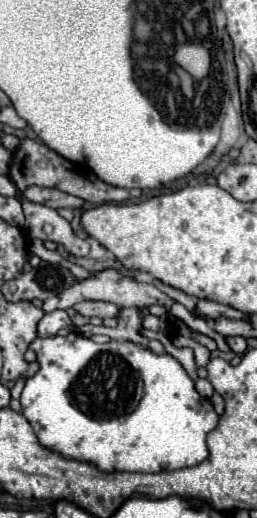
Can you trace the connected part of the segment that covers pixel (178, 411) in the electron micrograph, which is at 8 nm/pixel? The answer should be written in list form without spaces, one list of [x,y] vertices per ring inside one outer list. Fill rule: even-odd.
[[[75,331],[65,337],[55,335],[41,339],[37,337],[29,349],[35,351],[41,369],[25,381],[21,393],[23,415],[31,423],[37,433],[37,439],[43,447],[61,453],[67,459],[85,461],[97,465],[99,471],[141,471],[141,473],[159,473],[159,471],[175,471],[191,465],[199,465],[207,459],[207,443],[205,437],[215,429],[219,415],[215,413],[209,399],[201,397],[195,389],[193,379],[185,373],[181,363],[171,355],[153,353],[147,347],[141,347],[131,341],[109,341],[95,343]],[[125,363],[143,377],[143,401],[135,407],[135,411],[127,417],[125,405],[119,403],[119,379],[125,379]]]

